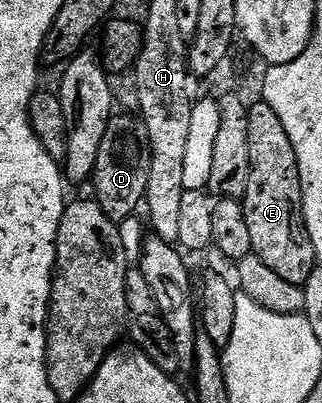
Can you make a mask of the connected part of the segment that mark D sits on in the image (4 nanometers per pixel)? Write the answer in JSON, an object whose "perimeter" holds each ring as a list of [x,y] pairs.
{"perimeter":[[[116,115],[108,124],[106,135],[102,135],[102,147],[98,151],[98,163],[94,174],[94,199],[100,204],[102,211],[106,211],[106,215],[117,223],[124,223],[136,208],[144,205],[146,183],[150,179],[150,154],[147,140],[141,136],[143,133],[144,123],[139,116]]]}

